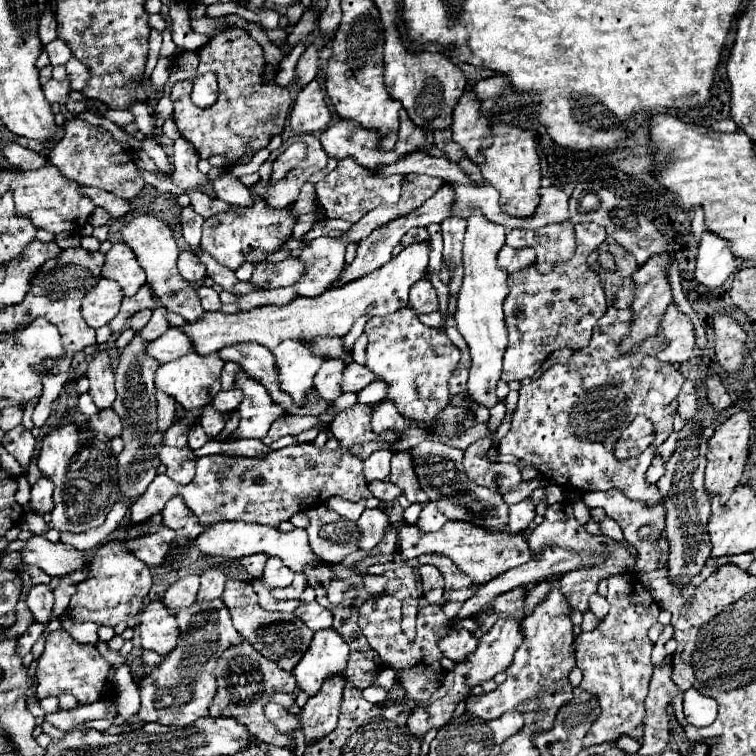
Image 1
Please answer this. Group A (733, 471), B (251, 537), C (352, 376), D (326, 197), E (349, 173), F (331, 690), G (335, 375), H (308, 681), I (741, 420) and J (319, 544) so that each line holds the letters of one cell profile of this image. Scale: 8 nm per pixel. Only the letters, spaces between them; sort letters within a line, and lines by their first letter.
A I
B
C
D E
F
G
H
J

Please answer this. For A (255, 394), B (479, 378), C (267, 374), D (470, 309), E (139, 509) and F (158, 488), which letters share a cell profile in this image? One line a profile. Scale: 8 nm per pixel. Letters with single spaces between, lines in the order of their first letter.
A
B D
C
E F

